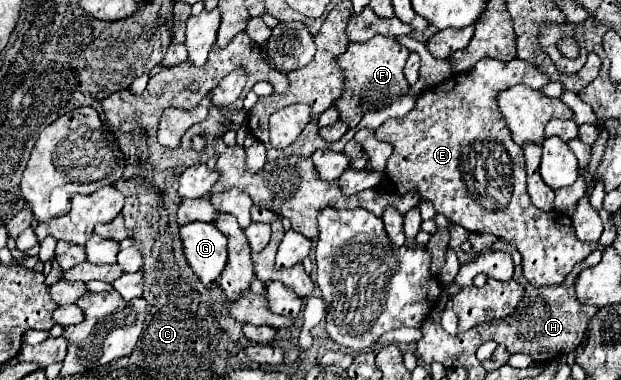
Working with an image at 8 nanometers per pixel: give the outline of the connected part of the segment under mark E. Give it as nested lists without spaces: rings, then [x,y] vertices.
[[[485,58],[473,70],[453,74],[445,82],[421,92],[417,96],[415,108],[403,118],[385,120],[375,130],[375,138],[385,140],[393,146],[393,154],[387,162],[387,172],[389,180],[397,184],[399,194],[405,194],[407,190],[415,188],[419,190],[421,198],[431,200],[435,212],[443,214],[449,222],[459,224],[469,232],[495,234],[497,238],[515,246],[523,256],[523,274],[533,286],[561,284],[577,262],[581,262],[595,248],[603,250],[603,246],[599,242],[585,244],[577,240],[571,226],[571,218],[567,214],[543,212],[533,206],[525,184],[527,174],[523,150],[511,140],[509,128],[495,102],[499,90],[505,90],[521,82],[541,90],[549,82],[549,78],[543,72],[539,72],[533,64],[519,58],[513,58],[511,62]]]

